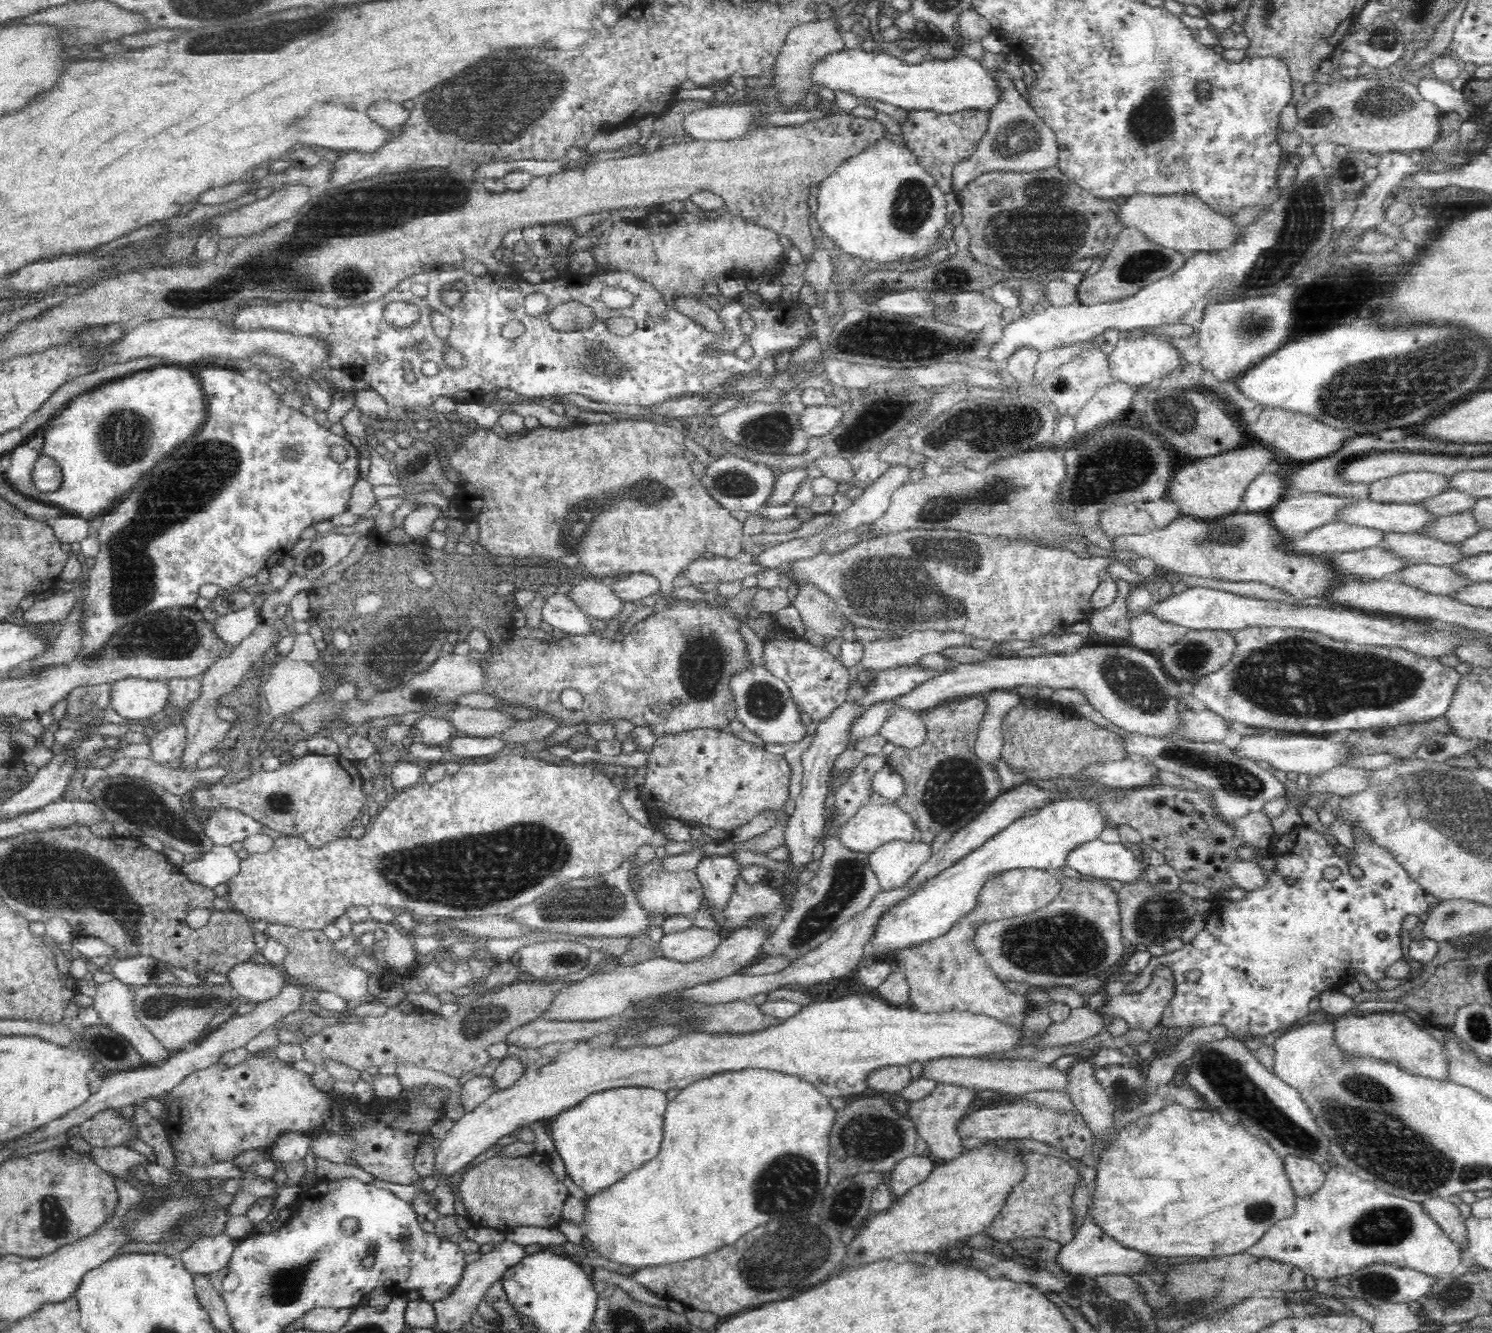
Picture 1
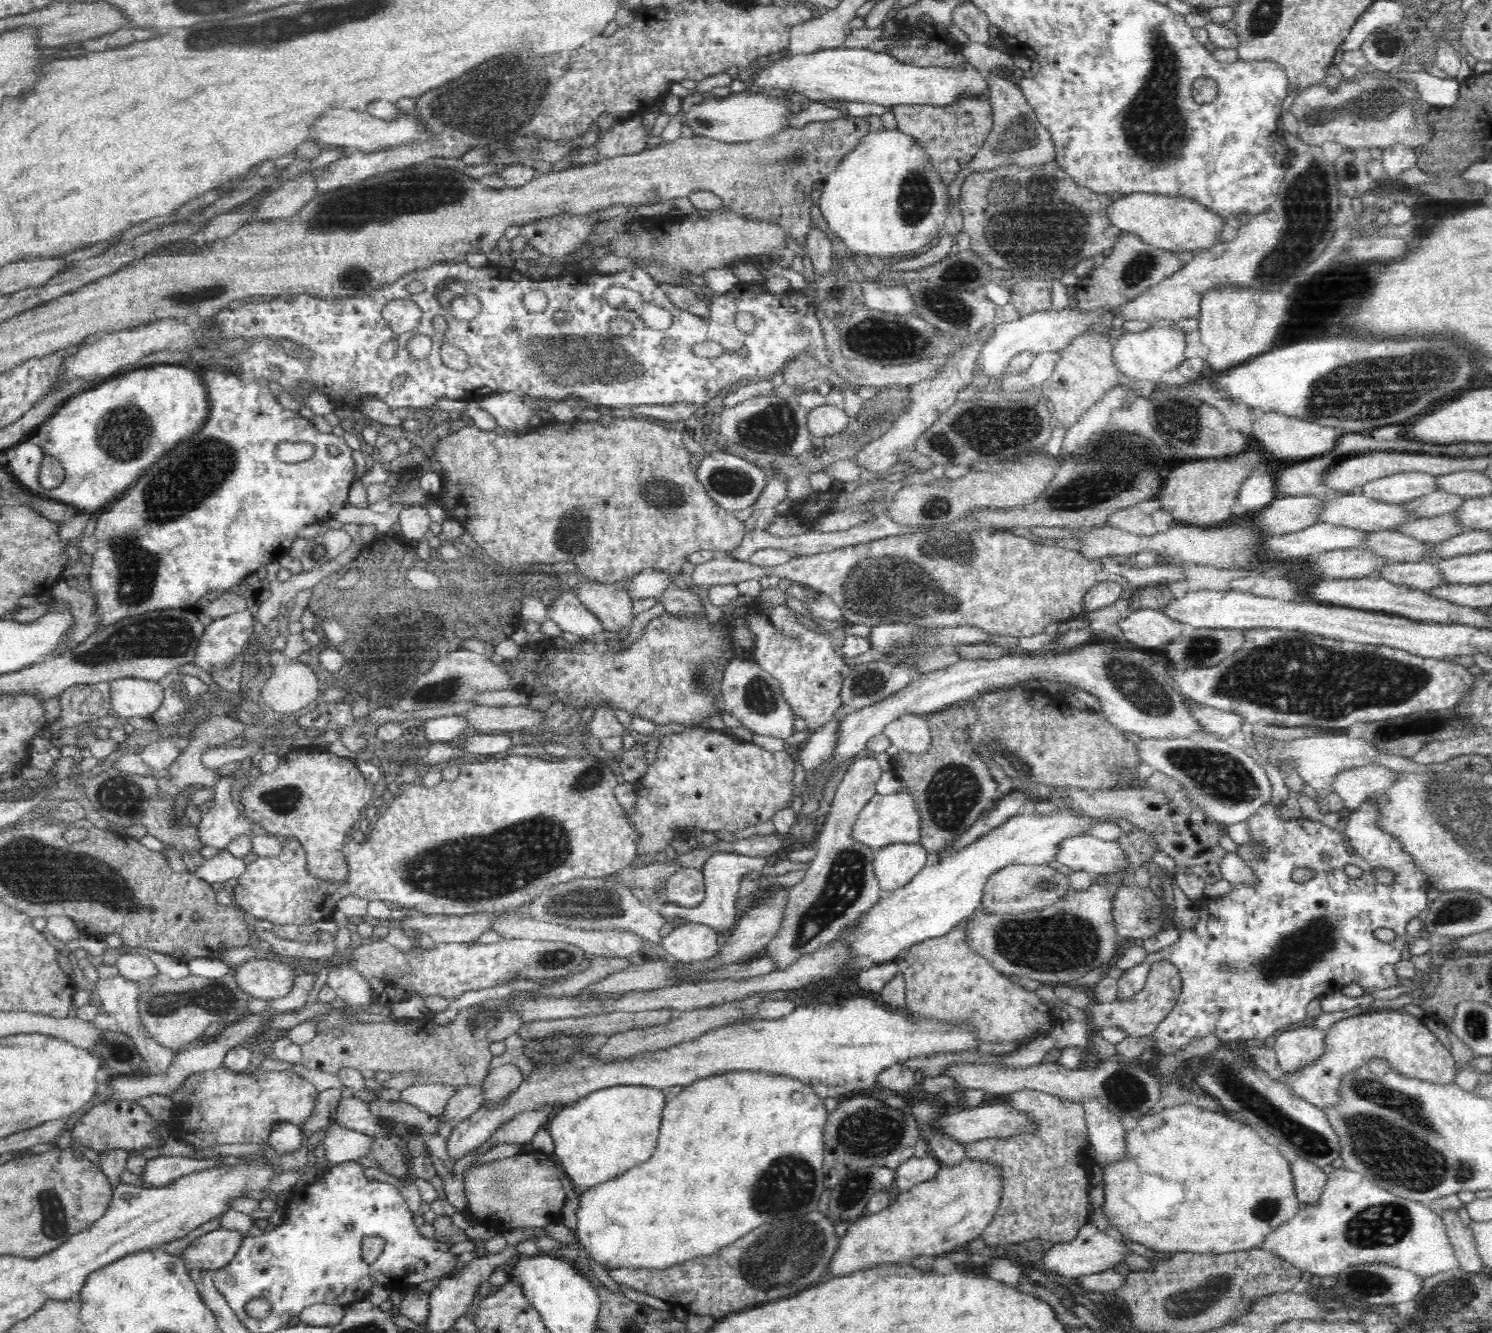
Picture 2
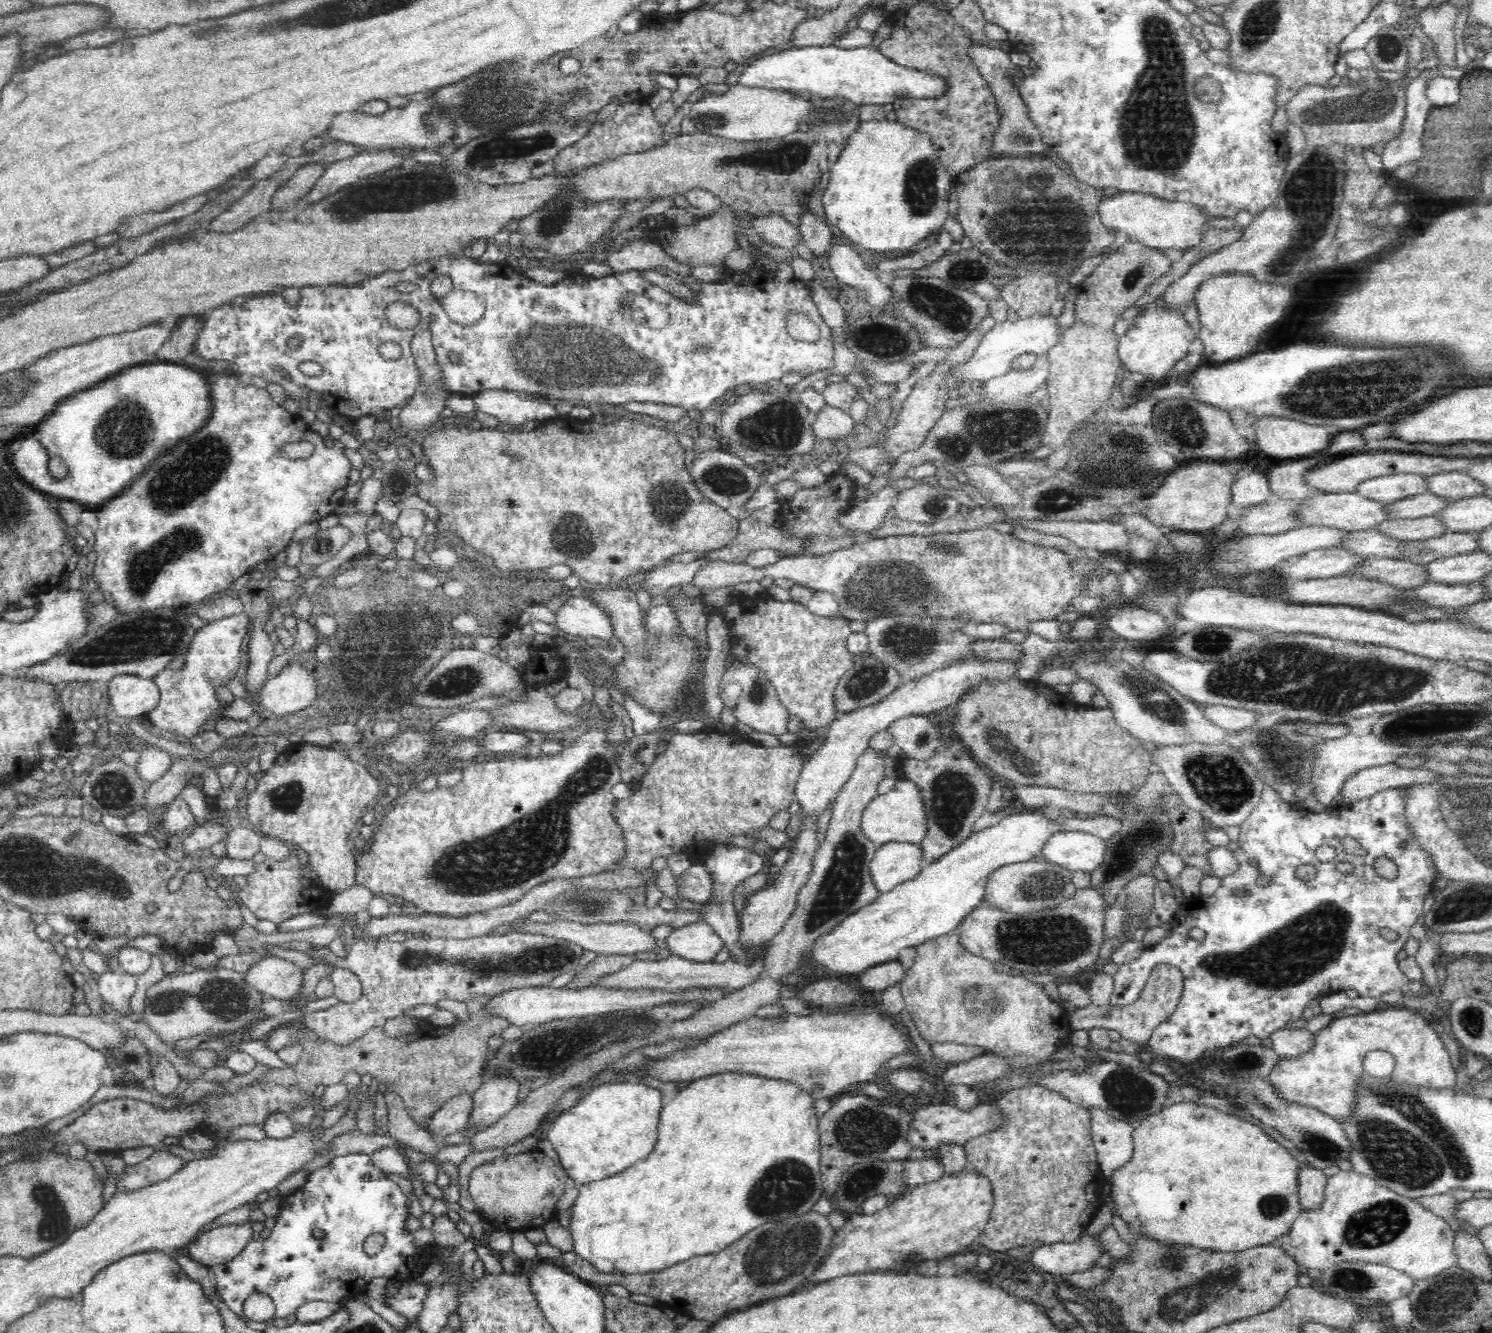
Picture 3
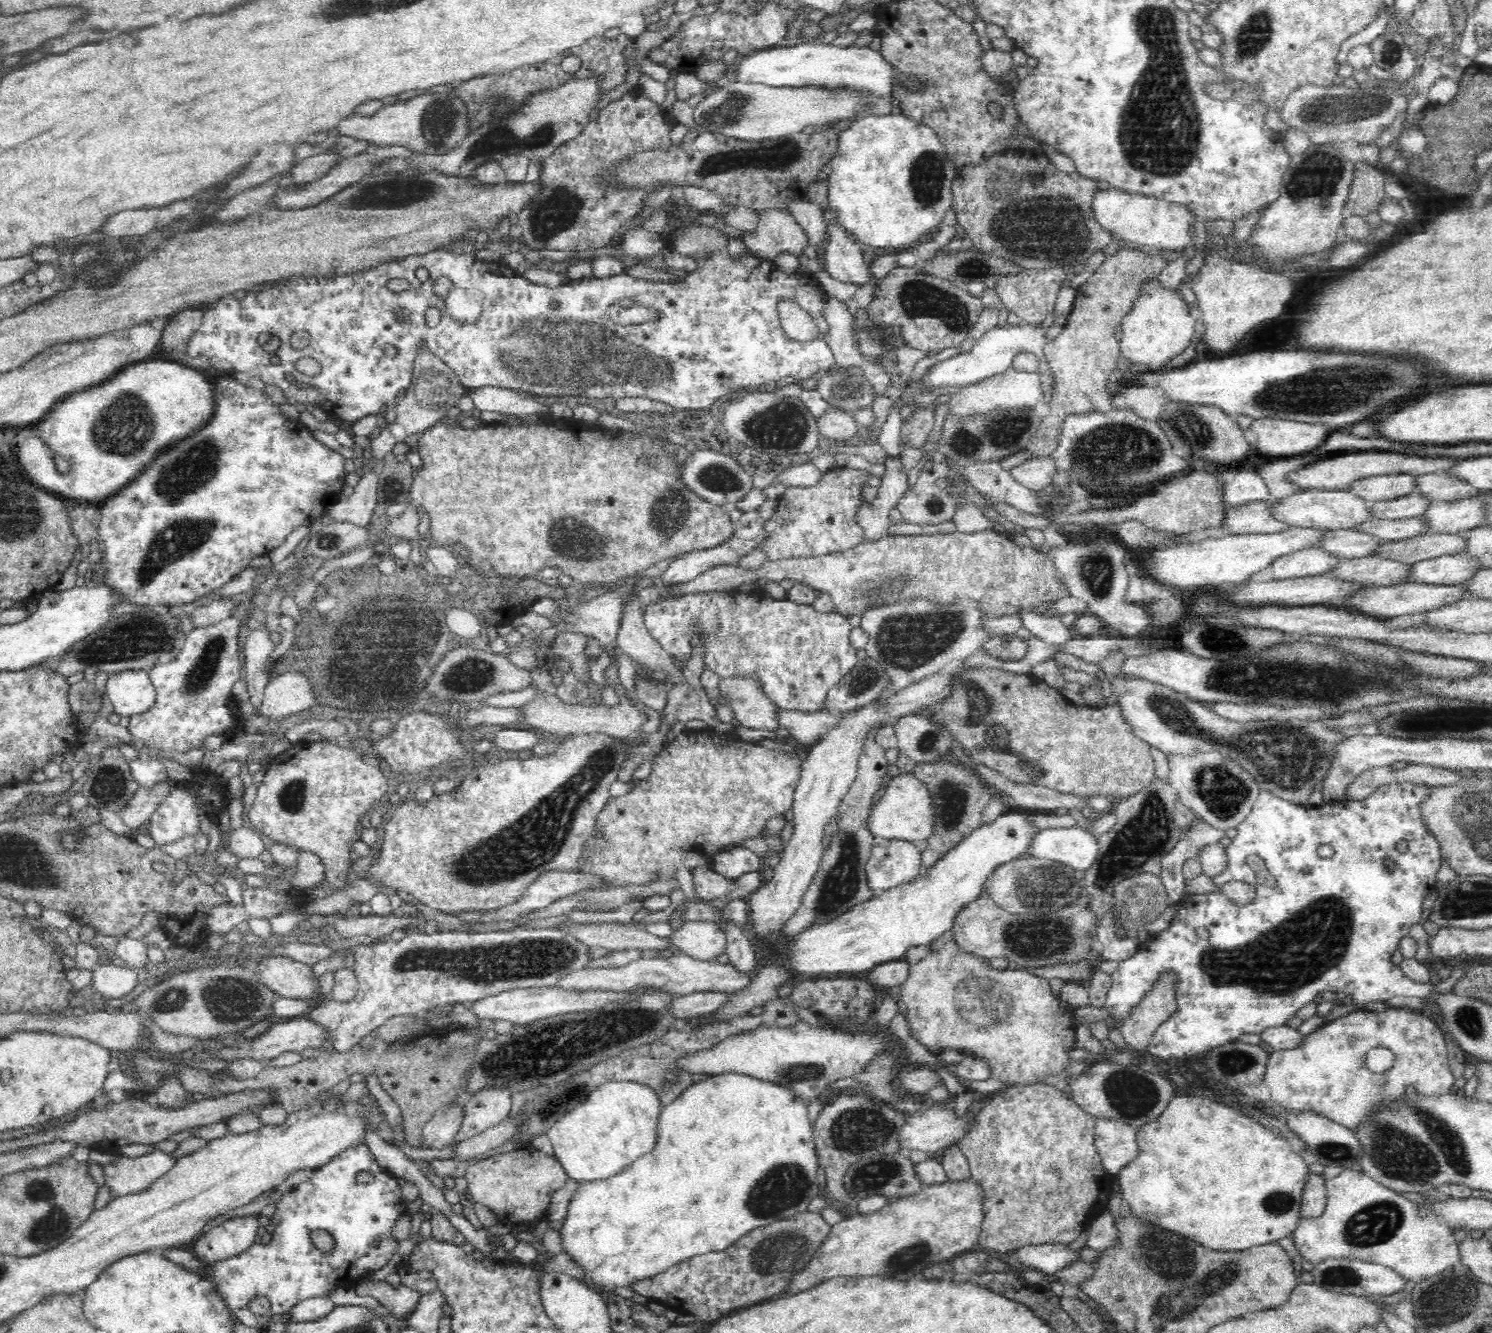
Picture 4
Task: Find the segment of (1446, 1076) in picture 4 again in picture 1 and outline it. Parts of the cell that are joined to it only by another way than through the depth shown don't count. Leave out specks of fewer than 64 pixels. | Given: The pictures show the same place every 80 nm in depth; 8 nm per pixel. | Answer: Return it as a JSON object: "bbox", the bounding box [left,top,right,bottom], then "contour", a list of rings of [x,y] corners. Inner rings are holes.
{"bbox":[1336,1013,1446,1080],"contour":[[[1373,1013],[1363,1015],[1344,1015],[1336,1023],[1337,1043],[1348,1052],[1358,1056],[1375,1056],[1384,1060],[1397,1062],[1402,1068],[1426,1076],[1434,1080],[1446,1079],[1446,1063],[1444,1053],[1440,1050],[1440,1042],[1436,1041],[1422,1026],[1415,1025],[1411,1018],[1398,1013]]]}

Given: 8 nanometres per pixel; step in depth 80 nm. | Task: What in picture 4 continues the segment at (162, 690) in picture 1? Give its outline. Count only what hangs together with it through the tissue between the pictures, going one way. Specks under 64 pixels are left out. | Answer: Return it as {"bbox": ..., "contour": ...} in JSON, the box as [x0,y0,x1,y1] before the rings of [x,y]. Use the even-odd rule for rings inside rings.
{"bbox":[105,671,157,717],"contour":[[[122,671],[109,676],[105,694],[113,705],[113,712],[121,717],[142,714],[150,710],[157,699],[153,682],[144,671]]]}

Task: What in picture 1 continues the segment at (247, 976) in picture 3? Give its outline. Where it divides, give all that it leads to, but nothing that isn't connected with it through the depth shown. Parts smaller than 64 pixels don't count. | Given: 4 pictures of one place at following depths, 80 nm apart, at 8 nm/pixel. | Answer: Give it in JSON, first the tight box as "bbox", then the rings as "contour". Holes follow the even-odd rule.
{"bbox":[226,962,286,1002],"contour":[[[254,962],[234,966],[227,974],[226,982],[236,995],[250,1001],[260,1002],[278,994],[286,983],[281,970]]]}

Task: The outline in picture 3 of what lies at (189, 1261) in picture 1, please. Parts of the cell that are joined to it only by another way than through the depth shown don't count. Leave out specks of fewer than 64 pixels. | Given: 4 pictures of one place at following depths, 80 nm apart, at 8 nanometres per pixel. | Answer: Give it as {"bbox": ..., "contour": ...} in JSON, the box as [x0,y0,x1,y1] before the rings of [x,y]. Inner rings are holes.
{"bbox":[187,1224,251,1267],"contour":[[[214,1224],[187,1246],[188,1258],[205,1267],[226,1264],[251,1241],[251,1226],[221,1226]]]}

